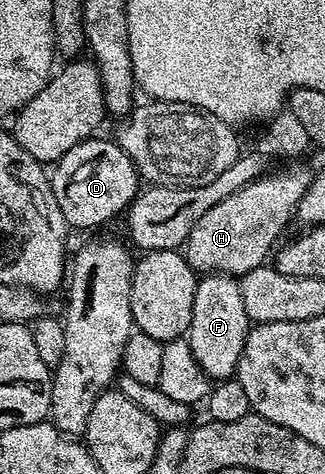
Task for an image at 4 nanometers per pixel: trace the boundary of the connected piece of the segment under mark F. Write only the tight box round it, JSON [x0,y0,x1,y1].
[187,274,250,380]

